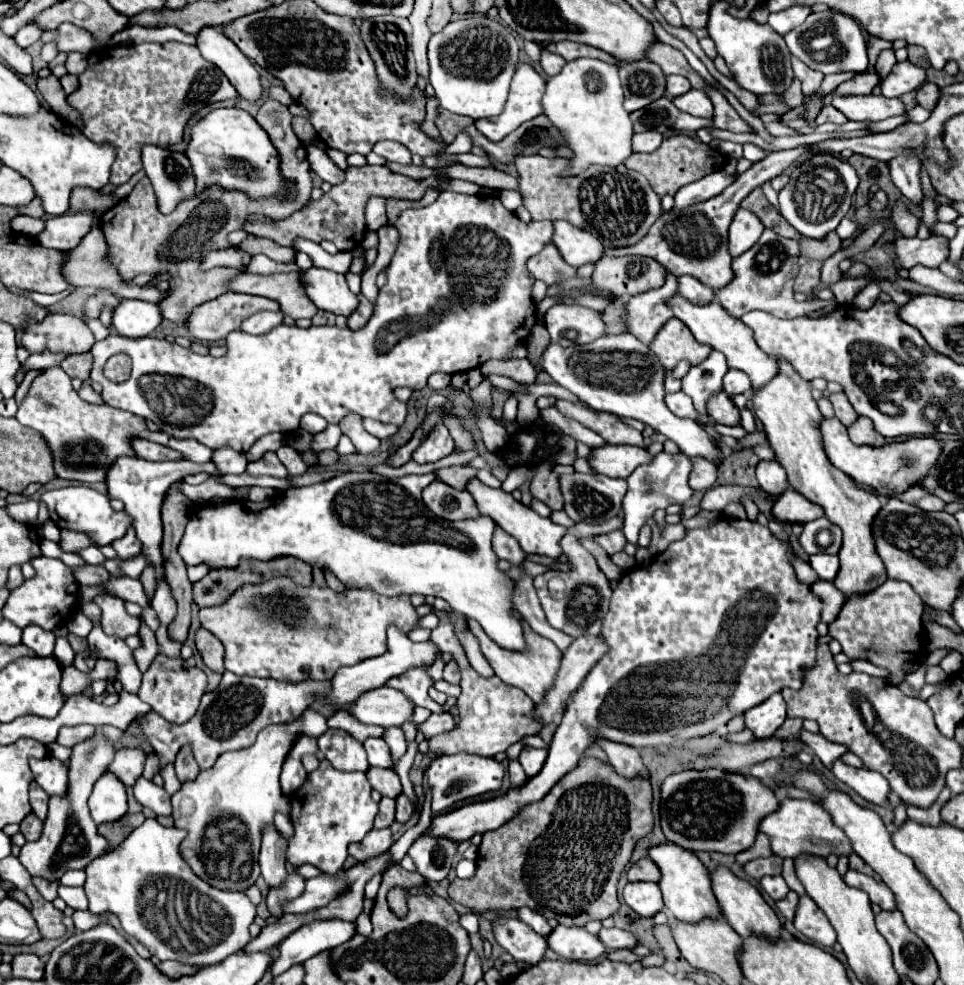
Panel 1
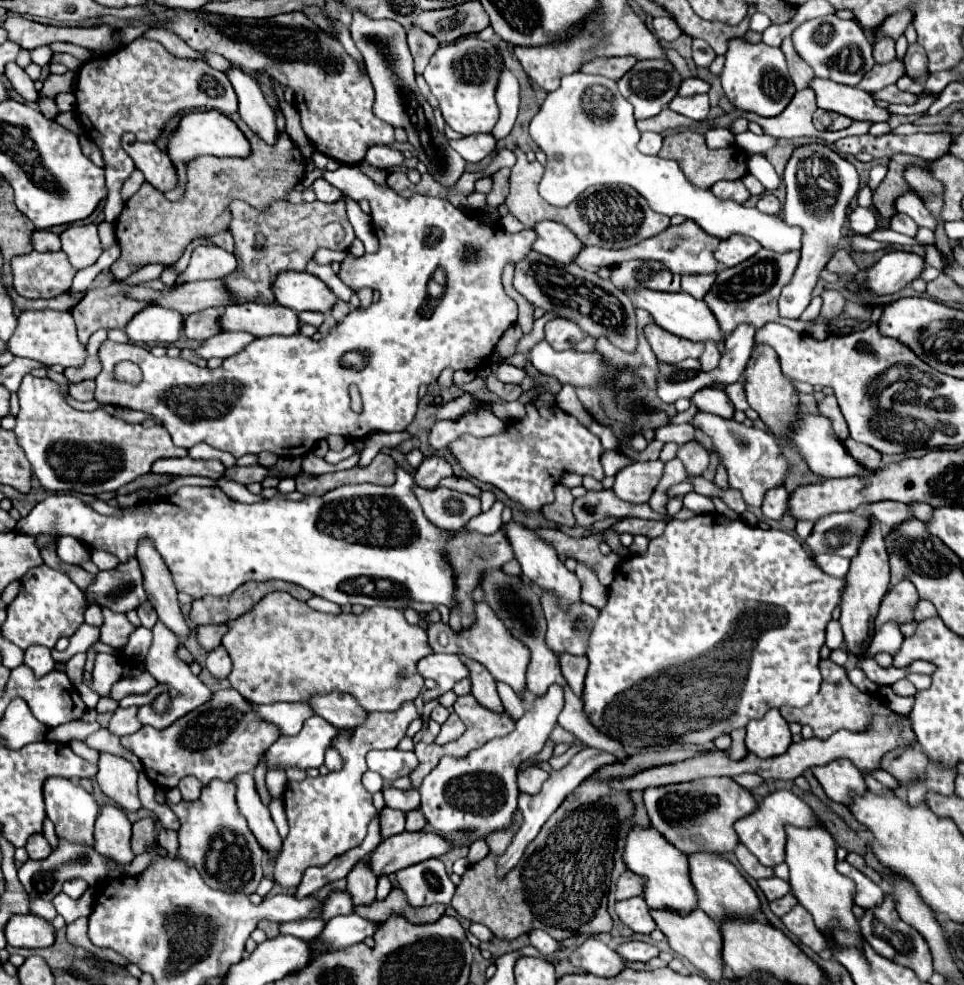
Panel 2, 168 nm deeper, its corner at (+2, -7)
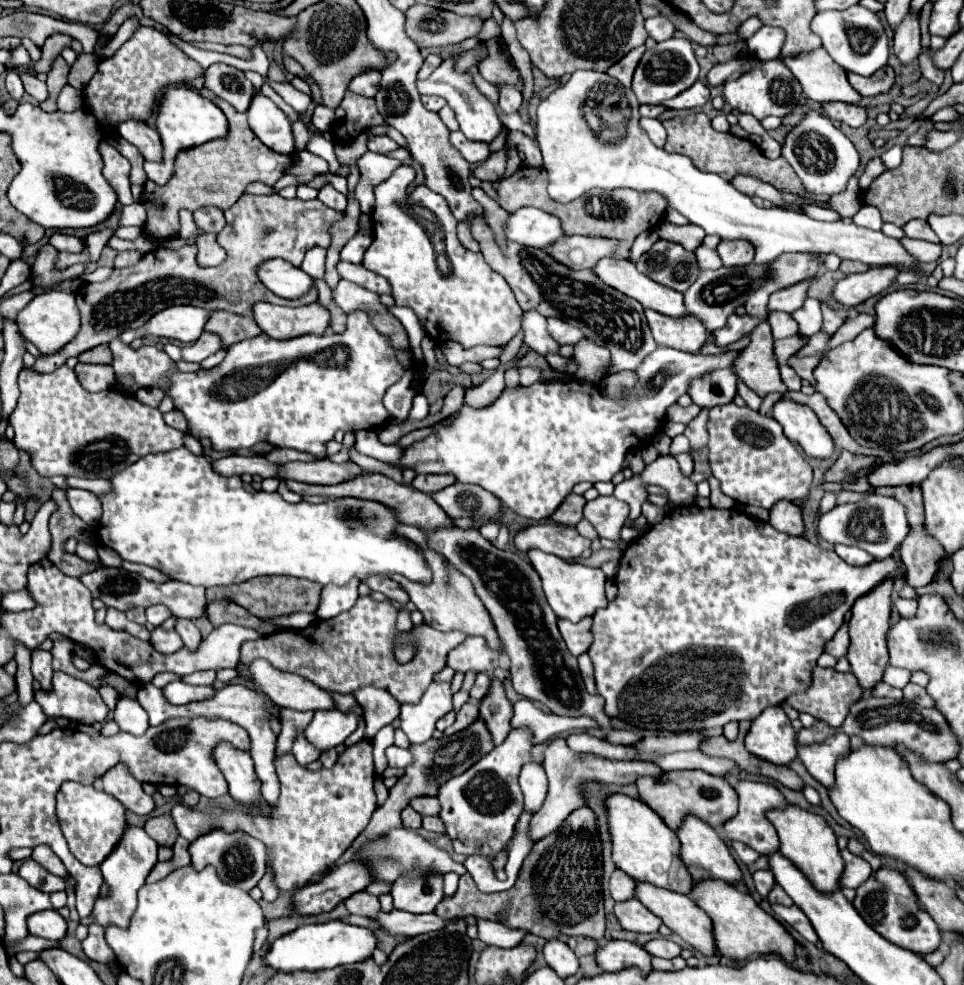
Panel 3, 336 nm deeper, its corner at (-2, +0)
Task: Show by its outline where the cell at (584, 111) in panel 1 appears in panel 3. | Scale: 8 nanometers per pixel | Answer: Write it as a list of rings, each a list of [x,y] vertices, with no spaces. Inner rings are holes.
[[[577,70],[573,72],[573,76],[569,78],[567,84],[559,86],[555,92],[551,92],[539,106],[537,106],[537,122],[535,122],[535,140],[541,148],[543,154],[543,168],[549,174],[549,196],[561,204],[567,204],[579,196],[583,196],[585,192],[593,190],[593,188],[603,188],[603,190],[615,190],[615,188],[633,188],[633,190],[655,190],[659,192],[669,208],[679,210],[689,222],[701,226],[707,234],[719,234],[721,238],[729,238],[729,240],[749,240],[755,246],[755,264],[765,264],[775,260],[777,256],[785,254],[785,252],[815,252],[815,254],[837,254],[843,260],[859,260],[863,264],[869,264],[871,268],[875,266],[895,266],[895,268],[909,268],[909,270],[917,270],[919,260],[909,254],[903,244],[897,238],[889,238],[883,232],[875,232],[875,230],[867,230],[861,228],[857,224],[853,224],[851,220],[837,220],[837,222],[819,222],[809,218],[807,214],[801,212],[793,212],[787,208],[759,208],[753,204],[753,200],[747,194],[741,194],[737,188],[733,188],[727,180],[723,180],[719,174],[707,174],[697,170],[691,160],[683,154],[667,154],[663,148],[657,148],[655,144],[651,144],[651,140],[647,138],[647,134],[643,134],[643,130],[639,128],[639,102],[635,98],[635,94],[631,90],[625,90],[629,108],[631,108],[631,118],[627,122],[627,136],[623,140],[619,140],[617,144],[603,144],[587,126],[581,108],[585,102],[585,96],[589,94],[589,90],[597,84],[609,84],[609,82],[617,82],[615,78],[611,78],[609,74],[603,72],[595,72],[595,70]]]

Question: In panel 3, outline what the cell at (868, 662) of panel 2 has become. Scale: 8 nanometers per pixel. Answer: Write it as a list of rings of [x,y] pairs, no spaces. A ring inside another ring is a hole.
[[[889,666],[889,668],[885,670],[883,682],[891,684],[891,686],[895,686],[895,688],[905,688],[905,686],[909,684],[909,678],[911,678],[911,672],[909,672],[909,670],[899,670],[899,668]]]

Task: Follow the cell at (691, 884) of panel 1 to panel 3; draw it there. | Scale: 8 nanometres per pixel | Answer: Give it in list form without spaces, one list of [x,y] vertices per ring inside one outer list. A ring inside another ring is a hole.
[[[611,794],[603,800],[609,820],[609,836],[613,844],[613,864],[615,868],[623,870],[637,882],[649,882],[659,888],[667,888],[679,894],[691,892],[691,874],[683,866],[679,856],[679,840],[667,824],[641,800],[629,798],[625,794]]]

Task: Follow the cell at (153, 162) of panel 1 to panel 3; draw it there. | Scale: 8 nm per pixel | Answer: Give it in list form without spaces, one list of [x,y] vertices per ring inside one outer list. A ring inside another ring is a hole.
[[[127,120],[127,122],[117,124],[117,132],[127,142],[137,146],[145,160],[153,160],[153,162],[161,160],[161,152],[163,152],[161,138],[159,138],[157,130],[151,128],[149,124],[141,122],[141,120]]]

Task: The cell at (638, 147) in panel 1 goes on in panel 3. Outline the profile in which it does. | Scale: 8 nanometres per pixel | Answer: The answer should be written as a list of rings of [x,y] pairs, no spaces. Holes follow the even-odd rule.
[[[641,118],[641,120],[639,120],[639,126],[643,128],[643,132],[649,136],[649,140],[651,140],[655,146],[663,146],[663,144],[665,144],[665,128],[663,128],[661,120]]]

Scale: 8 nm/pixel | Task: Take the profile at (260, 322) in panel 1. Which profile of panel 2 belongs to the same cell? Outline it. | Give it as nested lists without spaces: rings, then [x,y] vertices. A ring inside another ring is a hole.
[[[217,333],[215,337],[207,339],[199,349],[197,355],[201,355],[203,359],[211,359],[211,357],[231,357],[235,353],[239,353],[241,349],[245,349],[251,341],[255,341],[257,337],[251,333]]]

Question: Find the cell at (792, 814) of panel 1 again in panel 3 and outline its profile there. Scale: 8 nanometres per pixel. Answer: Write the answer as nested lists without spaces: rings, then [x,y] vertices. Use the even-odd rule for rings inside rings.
[[[737,780],[733,784],[737,796],[739,796],[739,812],[735,814],[735,818],[727,820],[723,824],[723,832],[729,840],[739,840],[747,846],[751,846],[753,850],[757,850],[759,854],[769,854],[769,852],[777,852],[779,848],[779,838],[777,838],[777,832],[775,828],[765,820],[765,810],[771,810],[771,808],[783,808],[787,806],[785,798],[781,796],[781,792],[771,786],[771,784],[761,784],[761,782],[749,782],[749,780]]]

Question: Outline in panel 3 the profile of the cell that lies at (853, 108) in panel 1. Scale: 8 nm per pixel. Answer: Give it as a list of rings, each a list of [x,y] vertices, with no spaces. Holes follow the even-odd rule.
[[[823,46],[799,56],[781,56],[783,64],[803,86],[807,98],[817,102],[849,102],[859,104],[861,94],[855,92],[843,68],[839,68]]]

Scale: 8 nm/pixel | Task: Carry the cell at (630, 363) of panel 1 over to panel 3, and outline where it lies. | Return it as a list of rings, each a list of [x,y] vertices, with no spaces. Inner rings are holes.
[[[535,310],[523,312],[523,316],[521,316],[521,330],[525,334],[525,344],[529,348],[533,348],[535,352],[539,352],[541,356],[545,356],[547,352],[557,354],[559,344],[547,334],[545,316],[541,316]]]

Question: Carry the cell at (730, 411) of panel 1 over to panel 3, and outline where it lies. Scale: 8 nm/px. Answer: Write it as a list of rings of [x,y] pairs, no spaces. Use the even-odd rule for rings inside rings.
[[[733,370],[707,372],[701,378],[691,380],[687,394],[701,408],[729,404],[729,402],[733,402],[735,394],[737,394],[737,376]]]

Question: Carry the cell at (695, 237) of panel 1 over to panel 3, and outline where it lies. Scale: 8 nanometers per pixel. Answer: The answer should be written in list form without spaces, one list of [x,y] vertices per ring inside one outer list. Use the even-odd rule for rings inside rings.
[[[565,236],[555,244],[543,248],[553,260],[559,264],[567,264],[567,268],[585,270],[593,268],[603,256],[613,256],[617,240],[605,238],[585,238],[585,236]]]

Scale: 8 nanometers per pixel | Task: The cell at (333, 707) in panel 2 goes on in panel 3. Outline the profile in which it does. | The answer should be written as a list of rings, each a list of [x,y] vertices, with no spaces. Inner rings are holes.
[[[253,660],[247,666],[249,678],[255,688],[269,696],[277,706],[287,706],[295,710],[329,710],[333,708],[331,696],[307,678],[291,672],[277,670],[267,660]]]

